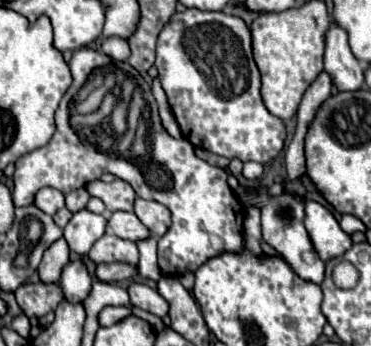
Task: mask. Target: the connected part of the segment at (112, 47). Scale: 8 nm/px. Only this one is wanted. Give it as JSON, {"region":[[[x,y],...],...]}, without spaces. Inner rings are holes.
{"region":[[[107,37],[103,39],[103,45],[101,45],[103,53],[113,57],[115,61],[125,61],[129,57],[129,45],[125,39],[115,39],[115,37]]]}

